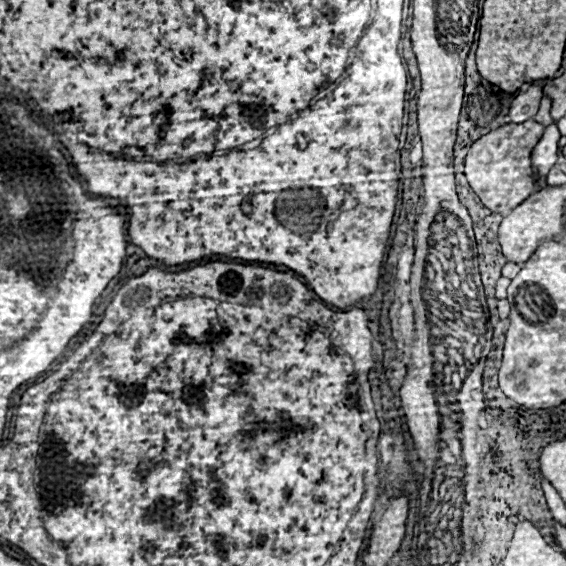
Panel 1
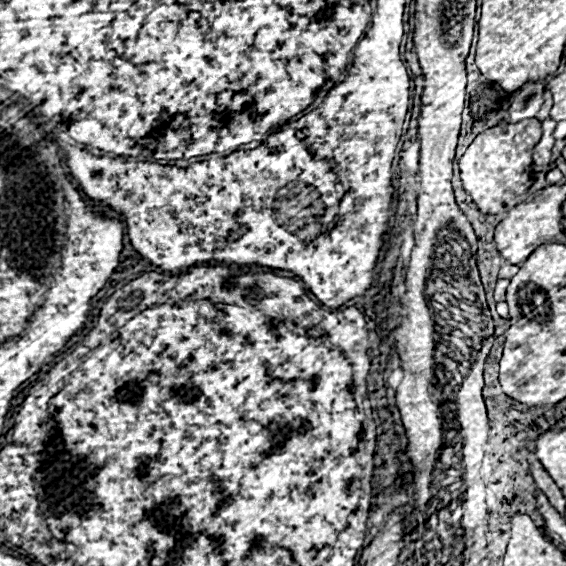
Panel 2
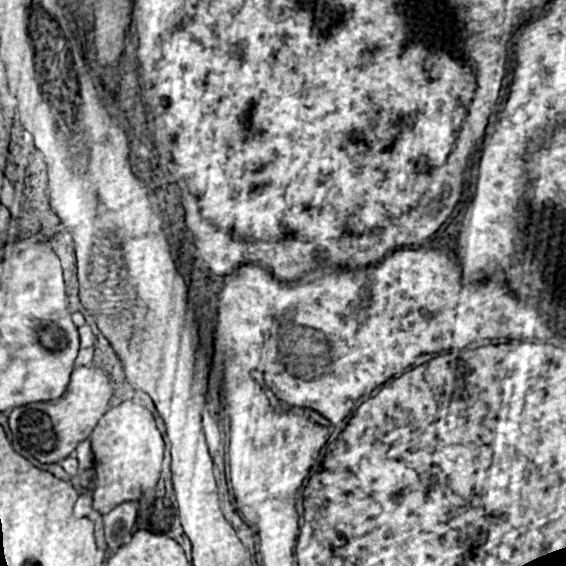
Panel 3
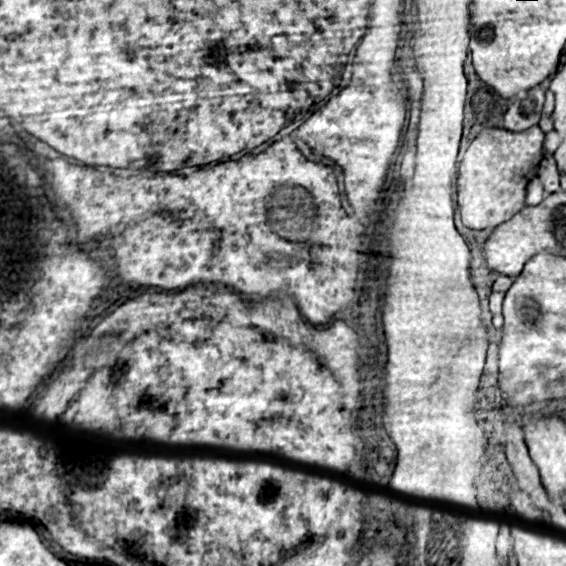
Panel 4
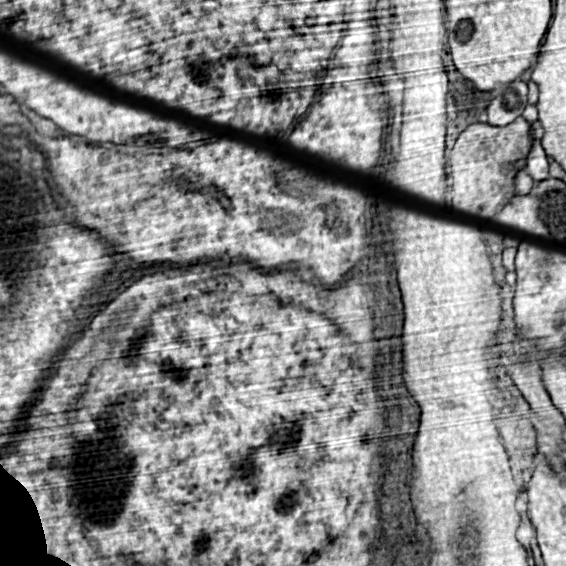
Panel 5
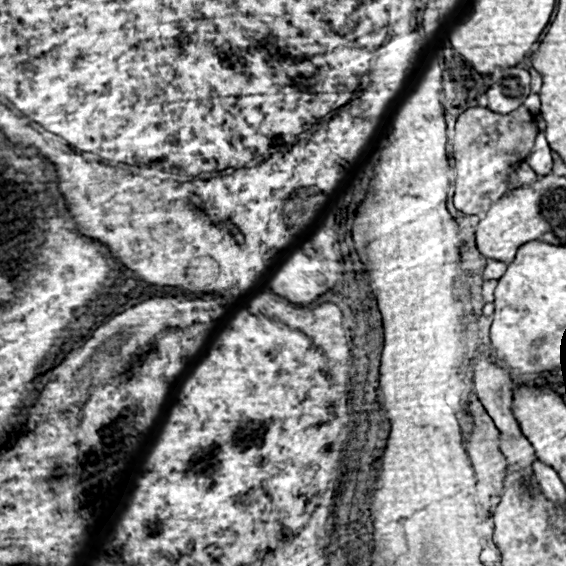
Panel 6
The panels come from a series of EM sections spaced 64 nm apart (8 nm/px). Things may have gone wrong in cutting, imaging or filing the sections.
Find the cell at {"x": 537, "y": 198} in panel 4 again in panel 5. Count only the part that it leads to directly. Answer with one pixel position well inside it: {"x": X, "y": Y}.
{"x": 524, "y": 184}

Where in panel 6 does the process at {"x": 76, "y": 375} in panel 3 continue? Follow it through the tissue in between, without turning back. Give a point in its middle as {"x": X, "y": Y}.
{"x": 550, "y": 212}

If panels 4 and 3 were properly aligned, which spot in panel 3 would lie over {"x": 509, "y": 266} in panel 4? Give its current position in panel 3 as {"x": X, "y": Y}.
{"x": 84, "y": 374}

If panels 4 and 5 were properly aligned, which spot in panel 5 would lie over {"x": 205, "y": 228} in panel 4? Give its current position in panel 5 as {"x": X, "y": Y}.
{"x": 215, "y": 198}

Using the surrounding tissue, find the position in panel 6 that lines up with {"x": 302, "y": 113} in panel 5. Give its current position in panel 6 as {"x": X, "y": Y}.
{"x": 341, "y": 106}

